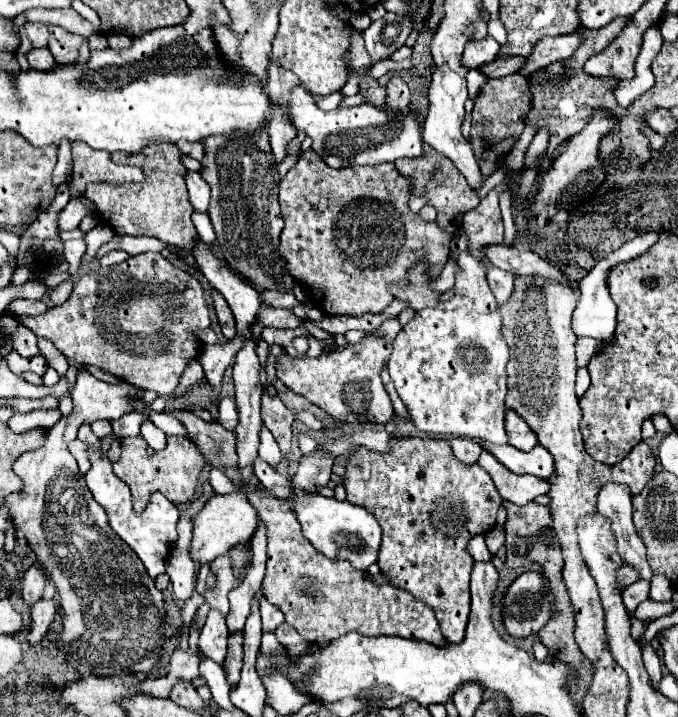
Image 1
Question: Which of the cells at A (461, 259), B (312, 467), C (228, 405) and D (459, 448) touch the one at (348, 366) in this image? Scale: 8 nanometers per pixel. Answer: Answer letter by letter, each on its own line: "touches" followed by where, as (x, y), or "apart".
A: touches (391, 346)
B: apart
C: apart
D: apart

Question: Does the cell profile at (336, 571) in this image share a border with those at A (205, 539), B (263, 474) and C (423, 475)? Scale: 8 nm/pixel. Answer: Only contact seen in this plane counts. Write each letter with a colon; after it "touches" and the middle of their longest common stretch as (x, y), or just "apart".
A: touches (252, 505)
B: touches (268, 490)
C: touches (426, 605)

